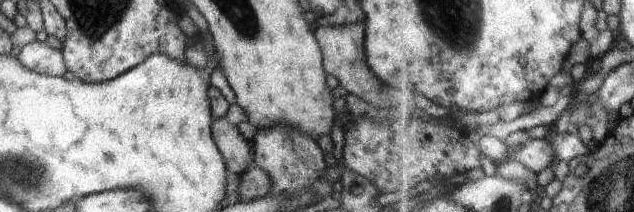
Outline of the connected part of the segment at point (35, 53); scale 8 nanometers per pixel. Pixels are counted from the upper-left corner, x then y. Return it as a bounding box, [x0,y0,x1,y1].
[17,40,67,77]

